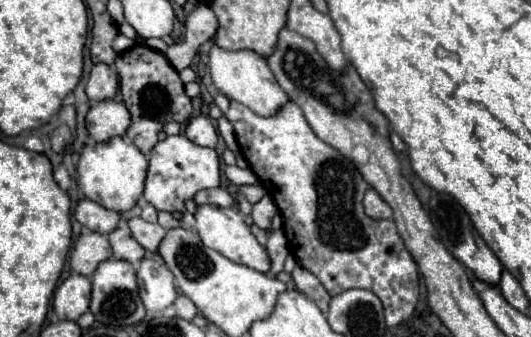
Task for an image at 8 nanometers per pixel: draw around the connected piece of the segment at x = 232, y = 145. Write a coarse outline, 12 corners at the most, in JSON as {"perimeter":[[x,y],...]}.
{"perimeter":[[225,116],[219,118],[217,128],[227,148],[239,154],[233,126]]}

